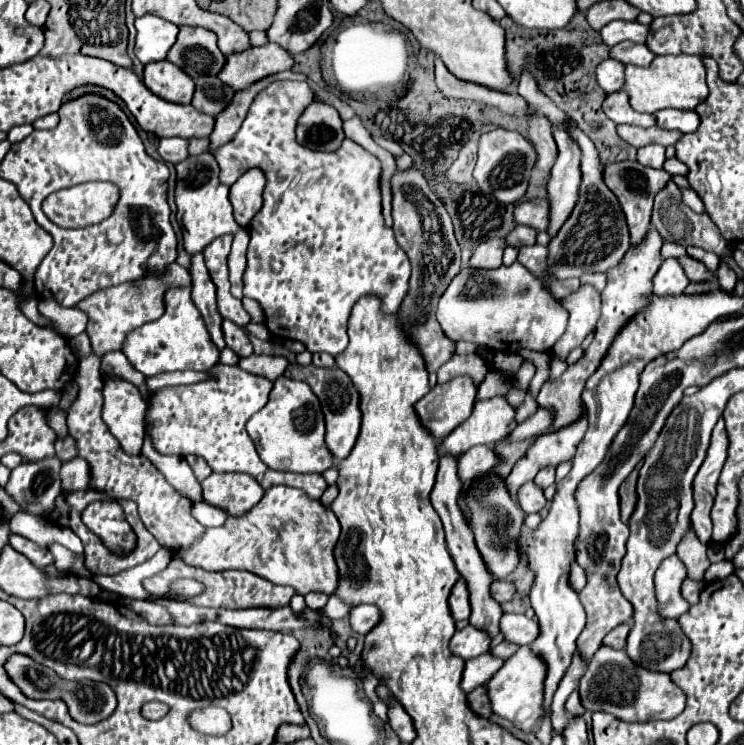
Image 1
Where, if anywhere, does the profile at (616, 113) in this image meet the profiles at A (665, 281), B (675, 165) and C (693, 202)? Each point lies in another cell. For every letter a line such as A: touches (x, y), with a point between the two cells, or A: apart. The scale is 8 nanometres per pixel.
A: apart
B: apart
C: apart

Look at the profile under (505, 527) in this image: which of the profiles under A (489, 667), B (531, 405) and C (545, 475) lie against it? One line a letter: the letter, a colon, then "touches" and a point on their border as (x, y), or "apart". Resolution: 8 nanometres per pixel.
A: apart
B: apart
C: apart

